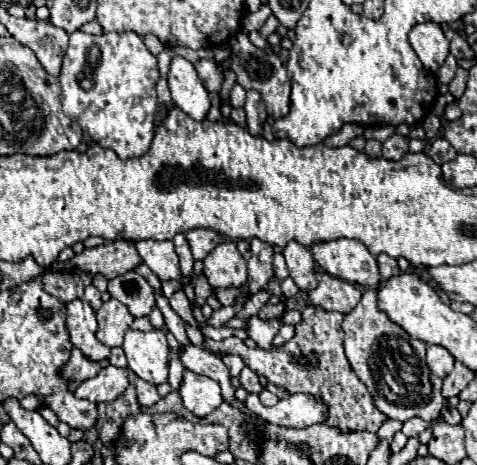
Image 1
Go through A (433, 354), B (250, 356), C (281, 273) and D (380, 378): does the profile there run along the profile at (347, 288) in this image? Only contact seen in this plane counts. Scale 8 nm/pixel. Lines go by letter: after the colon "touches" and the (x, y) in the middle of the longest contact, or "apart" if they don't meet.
A: apart
B: touches (326, 310)
C: apart
D: touches (356, 304)

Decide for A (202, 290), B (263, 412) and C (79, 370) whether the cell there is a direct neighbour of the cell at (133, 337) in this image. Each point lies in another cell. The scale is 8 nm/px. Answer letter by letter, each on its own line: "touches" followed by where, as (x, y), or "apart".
A: apart
B: apart
C: apart

